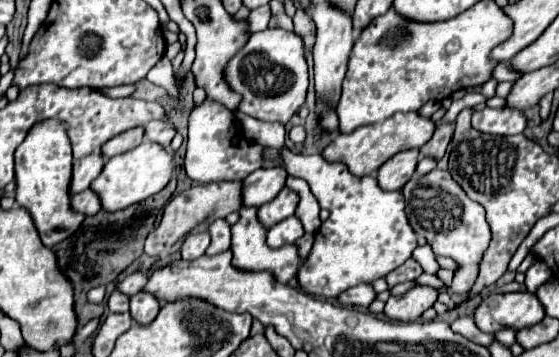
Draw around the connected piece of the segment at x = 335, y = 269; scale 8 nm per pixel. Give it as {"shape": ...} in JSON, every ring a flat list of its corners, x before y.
{"shape":[[287,146,281,148,281,158,285,164,285,170,291,176,303,178,309,186,315,198,319,200,321,208,327,208,331,216,321,224,321,228,315,234,313,248,307,256,307,260,301,264,297,272,299,286,313,296,325,296,325,298,335,298,339,292,345,288,357,286,361,282,373,282,393,268,401,266,406,260,411,258,413,250,417,248,417,236,413,228,409,226,409,220,405,216,405,200,401,192,385,192,379,188,375,176,364,176,362,178,349,174,349,170,343,164,331,164,325,162,321,154,293,154]]}

